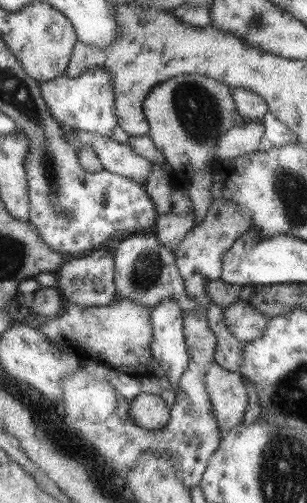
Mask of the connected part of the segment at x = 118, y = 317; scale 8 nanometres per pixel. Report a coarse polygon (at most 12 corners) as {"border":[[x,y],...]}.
{"border":[[65,304],[39,326],[56,348],[111,369],[152,363],[150,309]]}

